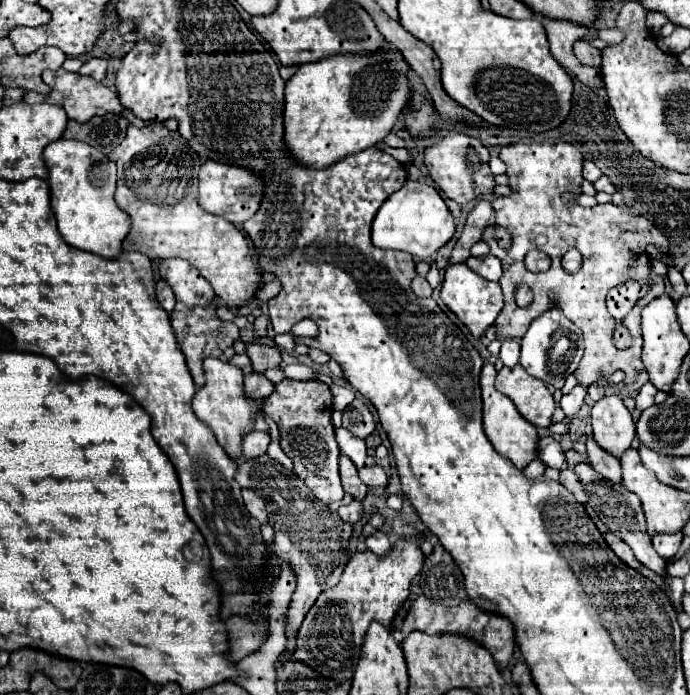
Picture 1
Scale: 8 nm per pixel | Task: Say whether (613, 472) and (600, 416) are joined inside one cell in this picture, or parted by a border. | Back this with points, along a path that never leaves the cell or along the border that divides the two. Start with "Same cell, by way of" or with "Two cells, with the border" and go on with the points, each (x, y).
Two cells, with the border (593, 434), (598, 446), (601, 446), (611, 455), (620, 458)

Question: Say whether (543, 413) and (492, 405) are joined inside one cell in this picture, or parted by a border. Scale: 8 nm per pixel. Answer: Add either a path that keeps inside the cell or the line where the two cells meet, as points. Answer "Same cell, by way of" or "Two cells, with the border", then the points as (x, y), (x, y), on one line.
Two cells, with the border (498, 372), (494, 382), (495, 387), (503, 395), (509, 397), (519, 410), (519, 413), (537, 428)

